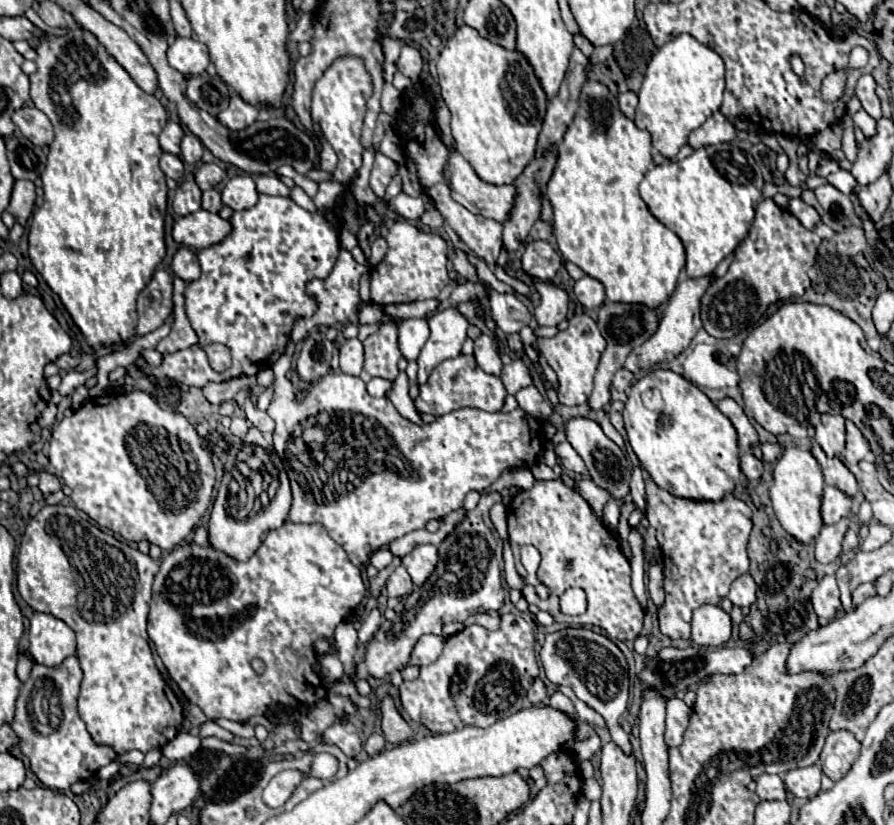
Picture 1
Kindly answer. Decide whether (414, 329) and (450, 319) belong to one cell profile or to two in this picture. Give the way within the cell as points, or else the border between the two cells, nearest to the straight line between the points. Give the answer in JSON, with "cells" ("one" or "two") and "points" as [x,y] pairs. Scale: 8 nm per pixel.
{"cells":"two","points":[[417,360],[420,351],[423,349],[423,346],[425,345],[425,342],[427,342],[427,340],[429,339],[430,328],[428,325],[428,321]]}

